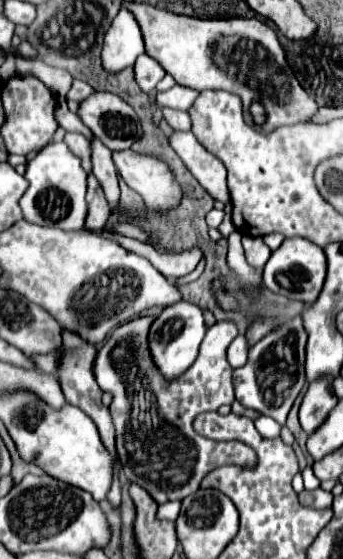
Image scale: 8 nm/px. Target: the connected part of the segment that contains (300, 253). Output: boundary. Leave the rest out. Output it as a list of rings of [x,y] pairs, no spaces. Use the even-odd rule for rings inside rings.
[[[286,238],[278,250],[272,252],[270,260],[264,266],[264,286],[288,300],[300,300],[306,304],[314,304],[318,294],[322,292],[326,280],[326,256],[324,250],[306,238]]]

